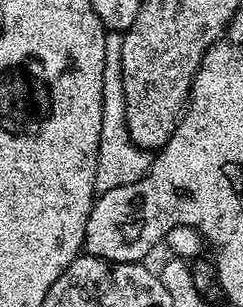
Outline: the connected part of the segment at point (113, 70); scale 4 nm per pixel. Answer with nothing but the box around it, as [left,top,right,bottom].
[95,31,152,194]

